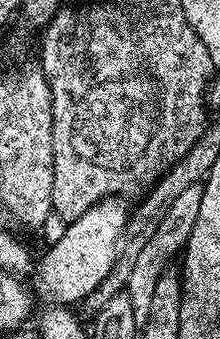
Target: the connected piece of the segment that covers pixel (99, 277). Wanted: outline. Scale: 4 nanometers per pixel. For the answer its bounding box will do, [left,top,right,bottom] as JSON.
[35,197,129,305]

